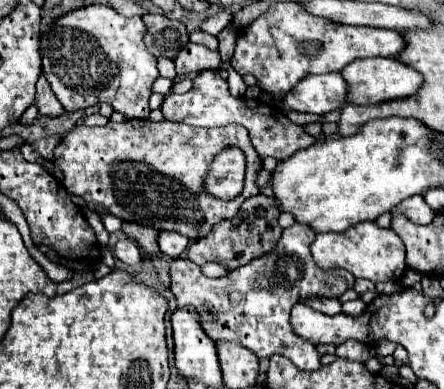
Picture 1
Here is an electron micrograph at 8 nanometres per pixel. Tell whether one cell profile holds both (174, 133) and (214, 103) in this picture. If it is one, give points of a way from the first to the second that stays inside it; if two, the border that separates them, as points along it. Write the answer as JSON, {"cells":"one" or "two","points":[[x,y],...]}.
{"cells":"two","points":[[165,119],[170,122],[204,128],[239,124],[246,128],[260,160],[263,160]]}

